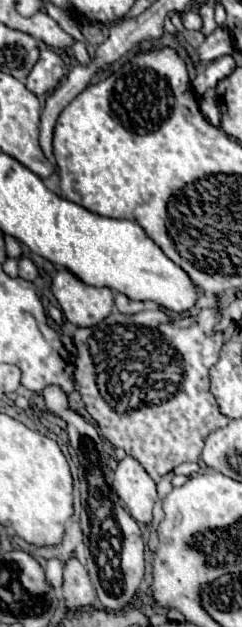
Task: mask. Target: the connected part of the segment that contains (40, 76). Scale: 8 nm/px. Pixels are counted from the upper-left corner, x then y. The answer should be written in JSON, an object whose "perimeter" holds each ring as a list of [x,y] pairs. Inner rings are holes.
{"perimeter":[[[45,48],[39,56],[39,62],[33,66],[31,74],[27,76],[27,90],[31,90],[35,96],[51,94],[57,86],[61,76],[67,74],[65,62],[59,58],[59,54],[51,48]]]}

